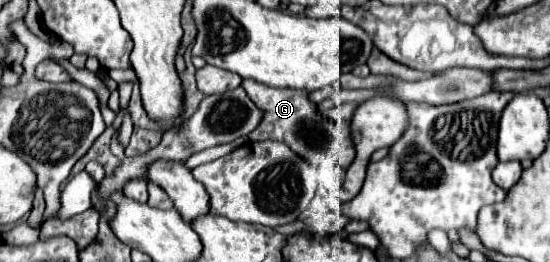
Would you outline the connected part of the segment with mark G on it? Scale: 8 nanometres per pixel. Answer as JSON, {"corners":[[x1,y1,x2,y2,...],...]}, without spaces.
{"corners":[[244,79,242,87,248,93,248,97,264,111,264,119,258,125,258,129,254,129,248,135,250,141,264,141,264,139,284,141,290,149,294,149,294,153,302,155,312,165,336,165,338,163,346,169,350,167,352,159,356,157,356,151,350,139,348,123,330,125,330,121,322,121,322,117,314,113,314,105,310,105,306,91,266,87,254,79]]}

